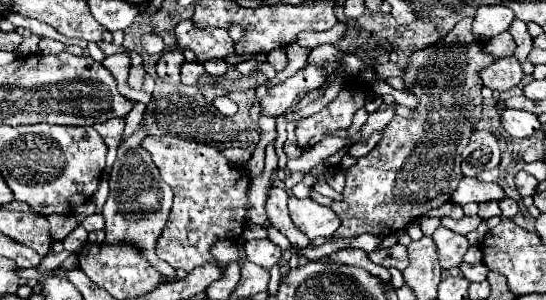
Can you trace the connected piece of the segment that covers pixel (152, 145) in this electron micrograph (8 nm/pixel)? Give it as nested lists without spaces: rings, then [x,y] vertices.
[[[147,136],[141,146],[151,154],[161,172],[161,180],[175,192],[169,222],[157,240],[157,256],[169,266],[187,272],[203,264],[217,264],[225,270],[227,264],[221,264],[211,256],[211,246],[217,240],[237,240],[245,228],[249,208],[247,170],[229,164],[223,152],[213,146],[177,136]]]

